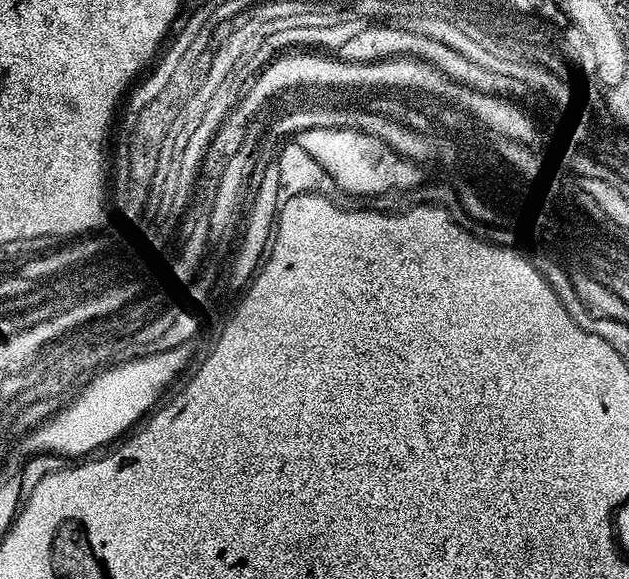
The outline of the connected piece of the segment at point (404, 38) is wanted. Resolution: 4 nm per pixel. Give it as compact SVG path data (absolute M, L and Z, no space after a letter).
M399 28L399 46L389 42L388 36L383 32L375 32L373 30L365 32L357 31L349 38L345 39L339 46L336 57L343 62L367 63L378 62L380 60L388 60L388 58L410 56L416 57L430 64L447 74L454 82L473 88L475 91L497 96L497 90L517 90L517 86L509 86L511 82L515 82L515 78L508 77L500 72L495 72L487 67L479 66L475 62L465 58L463 54L459 54L457 50L449 48L441 41L433 40L425 35L413 33L407 29Z

